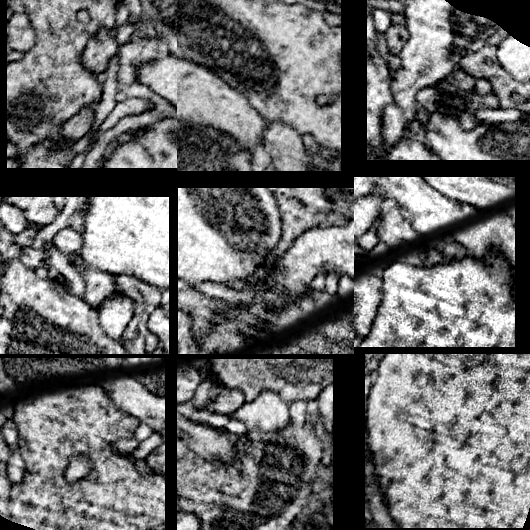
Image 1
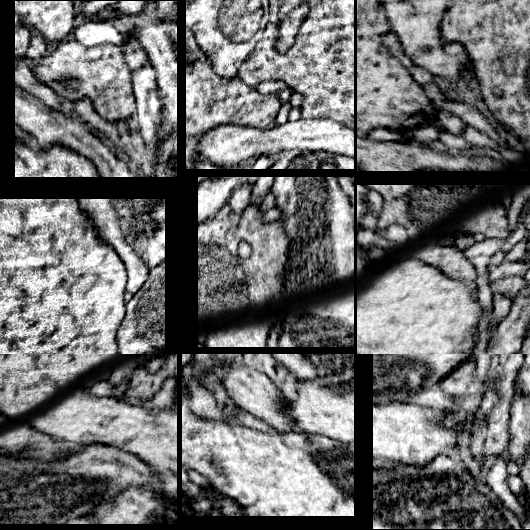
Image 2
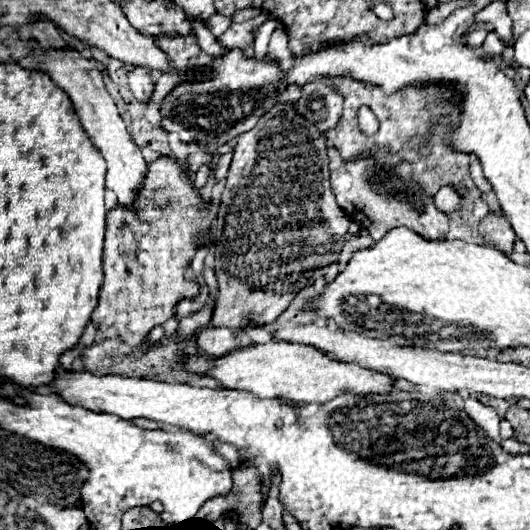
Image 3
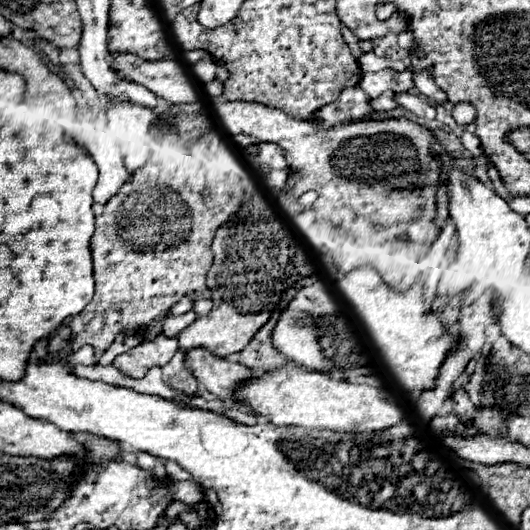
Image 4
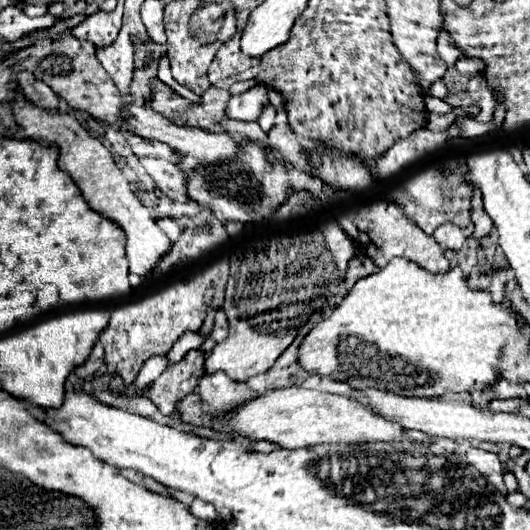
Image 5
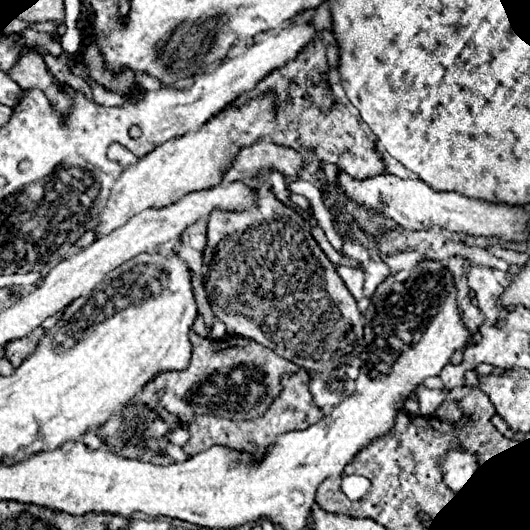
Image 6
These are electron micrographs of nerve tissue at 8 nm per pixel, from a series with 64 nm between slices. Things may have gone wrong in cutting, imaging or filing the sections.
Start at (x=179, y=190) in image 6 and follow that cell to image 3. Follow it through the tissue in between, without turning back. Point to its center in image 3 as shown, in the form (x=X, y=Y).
(x=274, y=370)

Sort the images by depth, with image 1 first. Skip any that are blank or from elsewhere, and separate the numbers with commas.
1, 2, 4, 5, 3, 6

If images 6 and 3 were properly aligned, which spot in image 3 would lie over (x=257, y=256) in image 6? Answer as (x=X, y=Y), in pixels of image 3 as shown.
(x=274, y=257)

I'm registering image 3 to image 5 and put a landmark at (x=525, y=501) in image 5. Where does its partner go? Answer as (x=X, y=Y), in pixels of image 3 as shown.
(x=516, y=451)

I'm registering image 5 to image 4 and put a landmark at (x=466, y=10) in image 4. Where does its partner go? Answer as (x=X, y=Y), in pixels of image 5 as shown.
(x=529, y=63)

